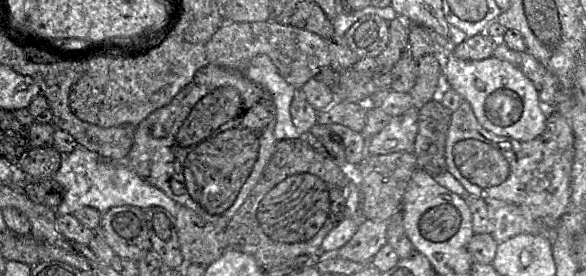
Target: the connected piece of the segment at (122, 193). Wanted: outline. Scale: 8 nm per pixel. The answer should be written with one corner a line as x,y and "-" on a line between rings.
78,144
72,152
62,154
61,166
52,180
64,189
64,198
55,209
57,215
73,214
84,207
92,207
103,213
110,208
130,205
139,208
161,206
175,216
178,207
182,206
141,179
126,162
105,159

